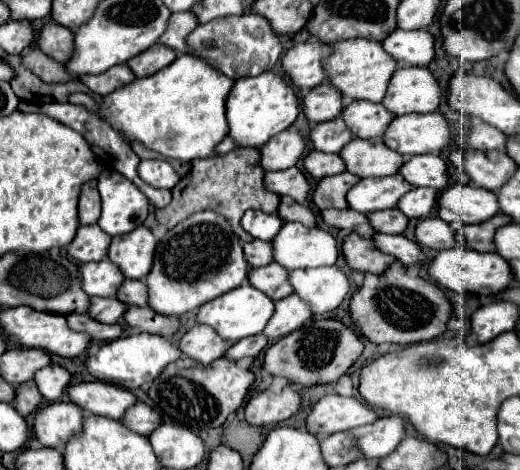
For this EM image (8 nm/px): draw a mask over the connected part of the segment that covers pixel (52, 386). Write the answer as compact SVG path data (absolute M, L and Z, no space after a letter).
M48 365L34 375L34 383L46 401L58 401L70 383L70 373L60 365Z

